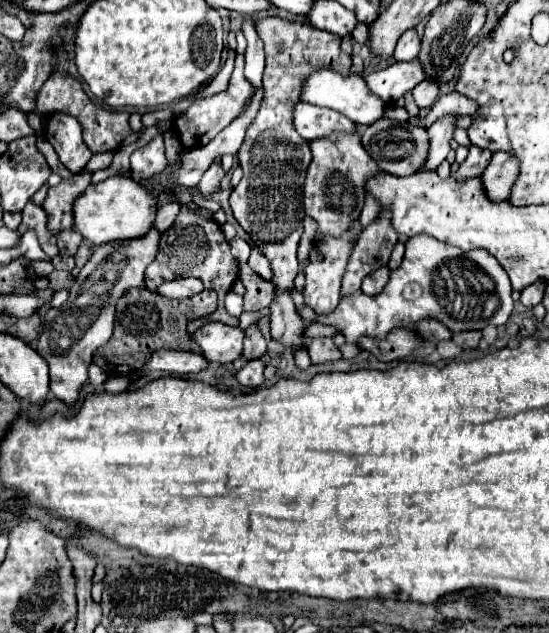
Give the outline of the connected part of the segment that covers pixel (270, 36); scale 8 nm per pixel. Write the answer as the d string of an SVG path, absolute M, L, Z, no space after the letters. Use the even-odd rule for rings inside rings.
M264 18L256 22L256 32L264 42L266 54L266 70L264 70L264 96L262 108L254 118L254 124L246 130L246 140L242 142L242 150L238 152L238 162L244 170L240 184L230 194L230 206L238 224L248 232L250 240L260 248L260 252L270 260L276 286L276 298L270 316L272 338L284 344L290 350L298 350L306 346L304 330L306 324L298 316L290 288L294 286L294 276L300 270L296 260L298 242L304 232L304 212L302 212L302 186L306 178L306 170L310 164L310 144L308 140L296 140L296 130L292 124L294 104L300 102L302 80L310 76L310 72L318 72L318 68L334 68L334 72L350 70L350 56L340 50L340 36L330 32L322 32L308 22L288 22L280 18ZM282 44L282 52L278 50ZM274 152L294 152L292 160L276 160Z

